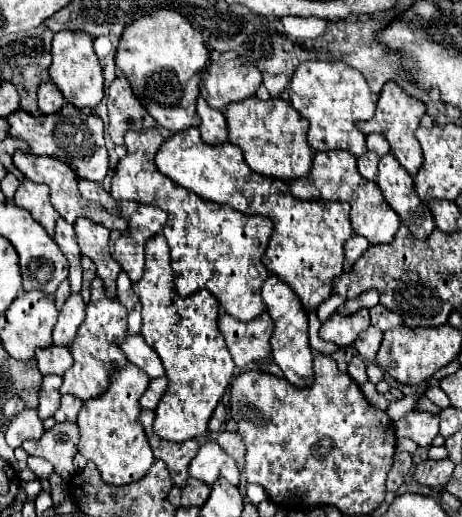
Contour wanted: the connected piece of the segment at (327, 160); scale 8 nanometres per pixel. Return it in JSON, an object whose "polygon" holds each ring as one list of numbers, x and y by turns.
{"polygon":[[319,151,313,157,309,175,289,183,291,193,303,201,347,201,351,205,351,225,357,235,363,235,373,245,391,243,399,229,399,215,387,205,377,183,359,175,355,161,349,151]]}

